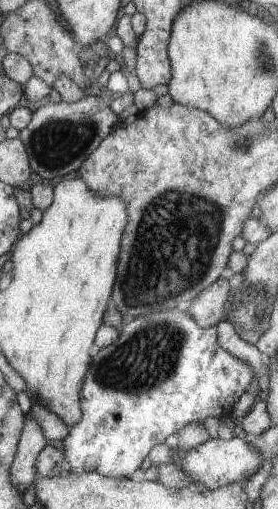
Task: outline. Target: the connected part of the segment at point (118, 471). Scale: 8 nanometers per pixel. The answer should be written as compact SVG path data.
M184 302L182 305L173 309L150 312L146 315L146 319L134 319L128 325L120 328L120 333L113 343L102 347L91 355L88 361L88 369L84 373L84 379L80 383L80 395L78 395L78 405L80 407L81 417L69 428L68 435L61 441L60 449L64 455L64 460L68 463L70 473L84 473L84 471L95 472L102 476L112 478L129 478L129 476L140 467L140 464L146 458L148 451L156 444L164 442L164 439L170 434L178 432L184 425L188 423L201 423L207 417L220 417L230 414L234 403L238 401L240 396L248 388L253 379L258 379L259 373L254 371L254 367L250 363L246 363L244 359L238 359L234 355L230 355L228 351L224 351L218 344L218 333L216 327L198 327L196 321L192 319L192 315L186 311L190 307L190 302Z

